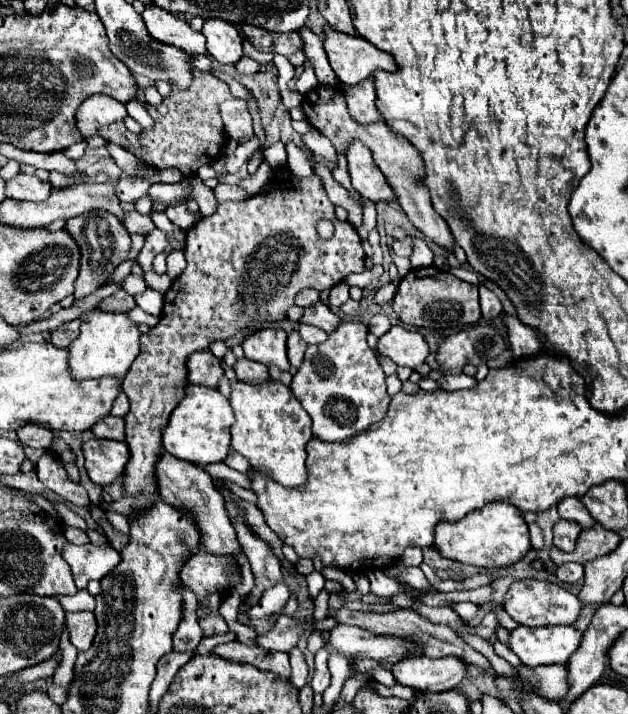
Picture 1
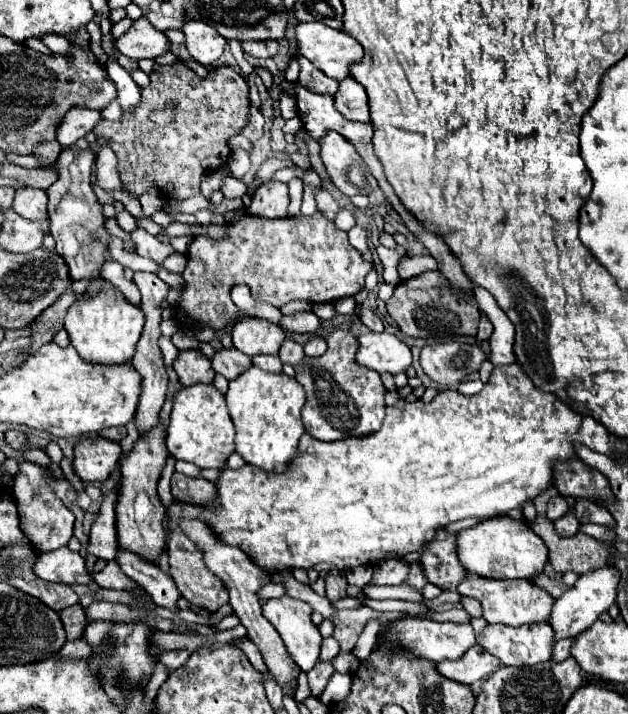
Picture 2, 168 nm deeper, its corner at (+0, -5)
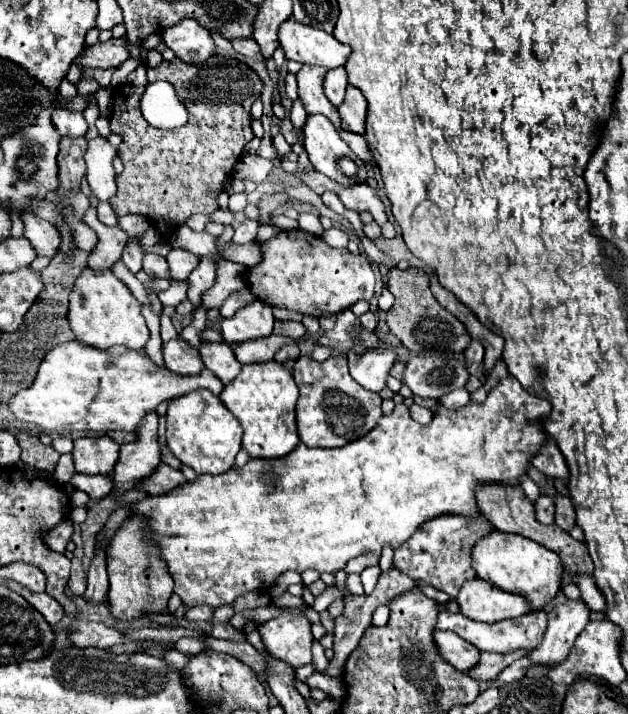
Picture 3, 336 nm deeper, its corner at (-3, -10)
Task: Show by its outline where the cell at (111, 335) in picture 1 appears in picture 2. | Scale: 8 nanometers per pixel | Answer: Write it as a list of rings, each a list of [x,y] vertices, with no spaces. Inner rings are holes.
[[[105,287],[97,297],[89,301],[77,301],[65,315],[65,329],[71,337],[71,345],[79,357],[97,365],[125,365],[131,361],[137,341],[141,337],[145,315],[139,307],[125,301],[125,297],[113,287]]]

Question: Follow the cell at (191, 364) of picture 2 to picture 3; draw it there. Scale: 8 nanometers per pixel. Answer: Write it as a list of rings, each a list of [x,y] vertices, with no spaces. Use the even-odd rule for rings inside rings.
[[[180,336],[162,344],[162,356],[164,356],[166,368],[180,376],[200,374],[200,370],[204,370],[198,350],[190,346],[186,340],[182,340]]]

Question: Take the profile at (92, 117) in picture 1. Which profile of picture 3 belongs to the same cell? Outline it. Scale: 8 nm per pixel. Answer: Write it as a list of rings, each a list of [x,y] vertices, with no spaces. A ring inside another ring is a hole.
[[[54,110],[54,112],[52,112],[52,122],[54,122],[56,130],[58,130],[62,136],[70,136],[70,138],[84,136],[86,130],[88,130],[88,124],[86,124],[82,112]]]

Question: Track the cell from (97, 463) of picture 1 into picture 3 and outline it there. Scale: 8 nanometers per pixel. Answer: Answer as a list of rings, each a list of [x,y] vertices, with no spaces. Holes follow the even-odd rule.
[[[108,436],[74,440],[72,458],[74,458],[76,472],[112,474],[114,464],[118,460],[118,450],[120,450],[120,446]]]

